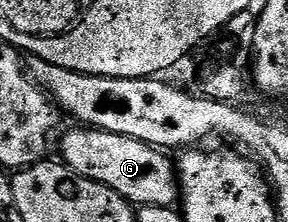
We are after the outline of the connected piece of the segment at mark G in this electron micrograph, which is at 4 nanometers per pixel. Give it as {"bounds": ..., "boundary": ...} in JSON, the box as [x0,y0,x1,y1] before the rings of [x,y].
{"bounds":[58,127,178,206],"boundary":[[[75,127],[58,141],[59,156],[63,164],[69,165],[78,175],[97,181],[122,195],[133,206],[175,206],[178,201],[178,174],[173,158],[154,145],[138,139],[107,133],[105,129]]]}

